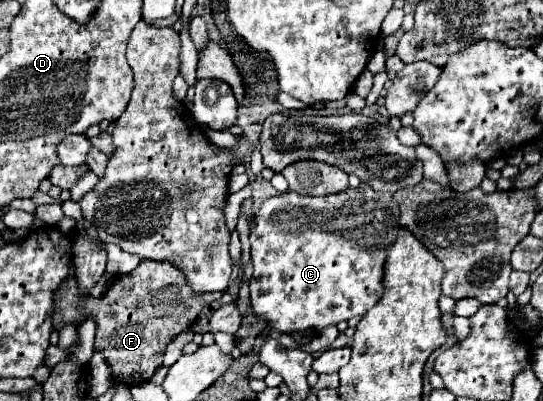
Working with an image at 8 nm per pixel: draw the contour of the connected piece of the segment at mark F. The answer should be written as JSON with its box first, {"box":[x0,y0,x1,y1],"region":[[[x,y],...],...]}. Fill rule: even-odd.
{"box":[54,261,222,385],"region":[[[140,261],[140,265],[126,275],[116,275],[104,297],[88,297],[80,301],[75,278],[62,281],[54,295],[54,329],[62,329],[64,323],[78,323],[82,317],[96,319],[96,343],[94,349],[104,353],[114,381],[124,385],[138,385],[148,381],[162,365],[166,345],[184,329],[190,329],[202,307],[220,299],[222,293],[194,293],[188,289],[184,275],[166,261]]]}

